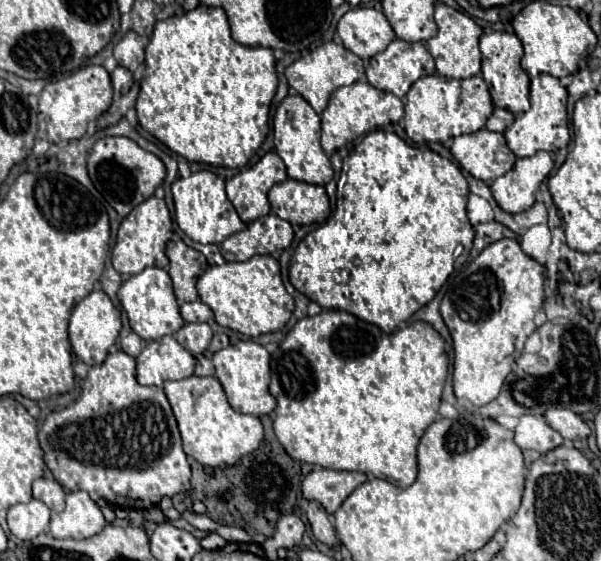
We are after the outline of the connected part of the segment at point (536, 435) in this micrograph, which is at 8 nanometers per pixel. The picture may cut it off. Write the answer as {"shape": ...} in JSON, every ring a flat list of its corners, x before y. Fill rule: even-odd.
{"shape":[[522,415,518,427,514,429,514,443,520,449,534,449,538,453,546,453,564,443,562,435,554,431,544,417]]}

